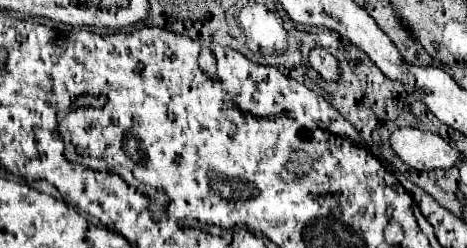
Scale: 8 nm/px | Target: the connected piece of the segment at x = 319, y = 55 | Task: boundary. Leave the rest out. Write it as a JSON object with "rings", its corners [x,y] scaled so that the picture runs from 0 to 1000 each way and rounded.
{"rings":[[[670,194],[666,218],[662,218],[662,250],[666,250],[666,266],[670,266],[696,323],[722,323],[722,306],[726,306],[722,242],[717,242],[717,226],[709,226],[700,202],[692,202],[692,194]]]}

